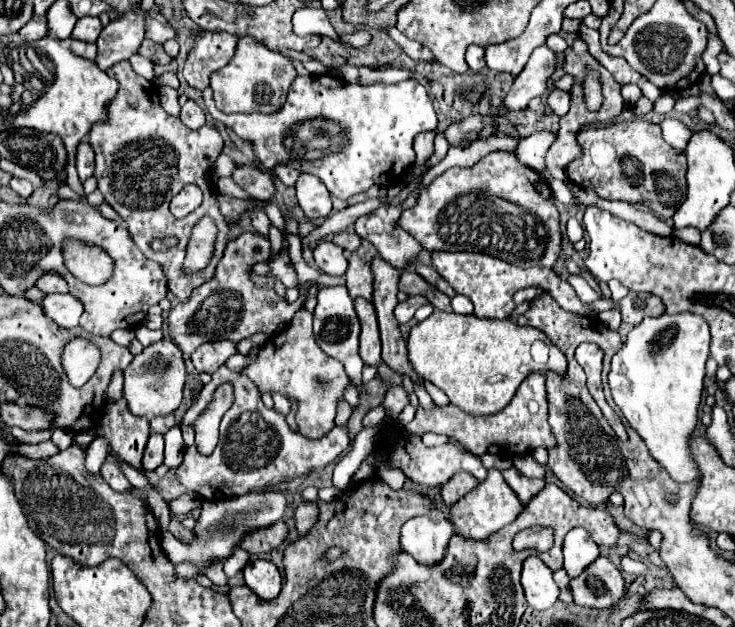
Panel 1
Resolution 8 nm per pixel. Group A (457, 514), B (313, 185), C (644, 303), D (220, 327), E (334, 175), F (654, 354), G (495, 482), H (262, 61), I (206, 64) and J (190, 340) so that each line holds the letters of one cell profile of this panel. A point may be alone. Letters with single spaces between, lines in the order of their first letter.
A G
B
C
D J
E
F
H
I

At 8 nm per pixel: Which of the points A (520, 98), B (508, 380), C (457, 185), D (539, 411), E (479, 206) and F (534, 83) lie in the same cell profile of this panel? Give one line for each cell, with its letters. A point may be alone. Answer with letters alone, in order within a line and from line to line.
A F
B
C E
D

